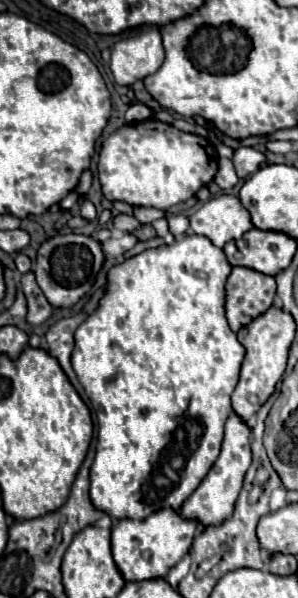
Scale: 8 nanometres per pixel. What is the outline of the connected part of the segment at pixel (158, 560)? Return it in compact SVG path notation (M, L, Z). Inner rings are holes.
M163 507L151 513L147 519L121 519L113 525L111 549L113 559L127 581L143 581L151 577L165 577L169 569L189 551L197 531L195 519L183 519L171 507Z

